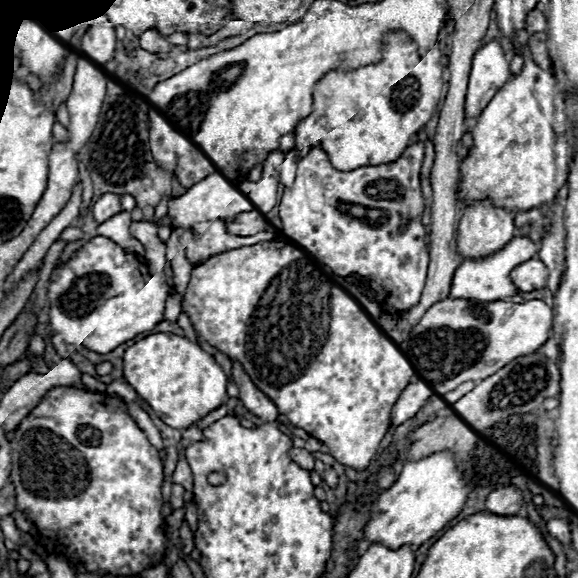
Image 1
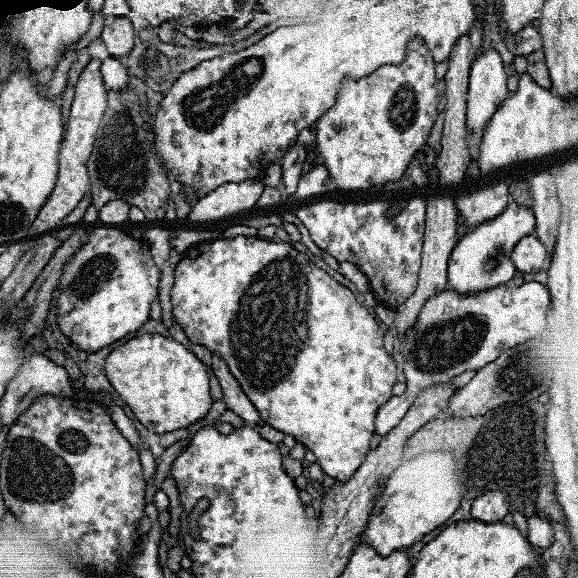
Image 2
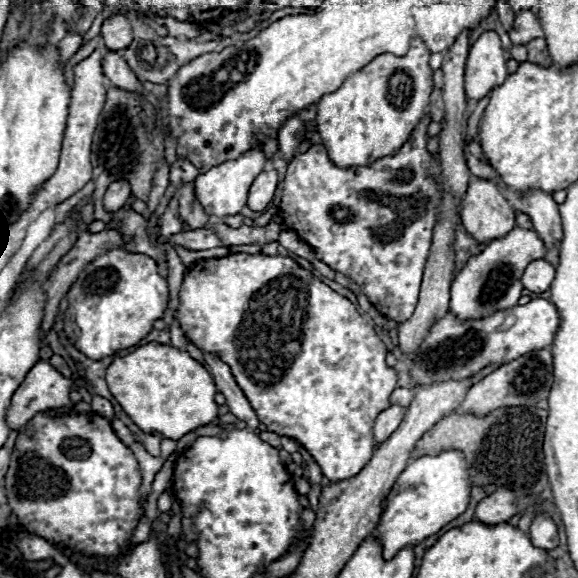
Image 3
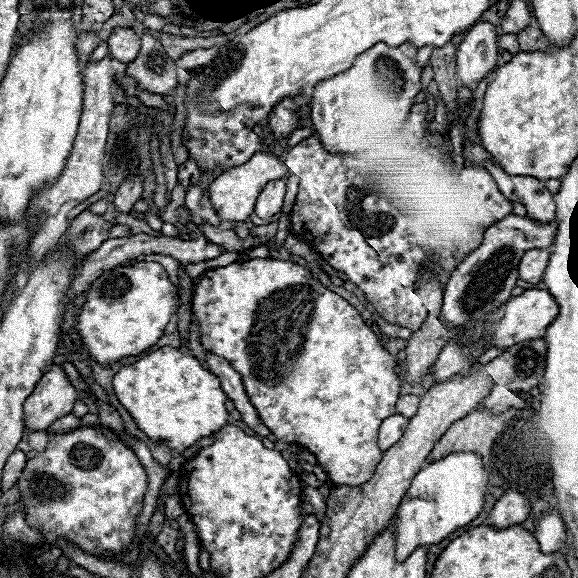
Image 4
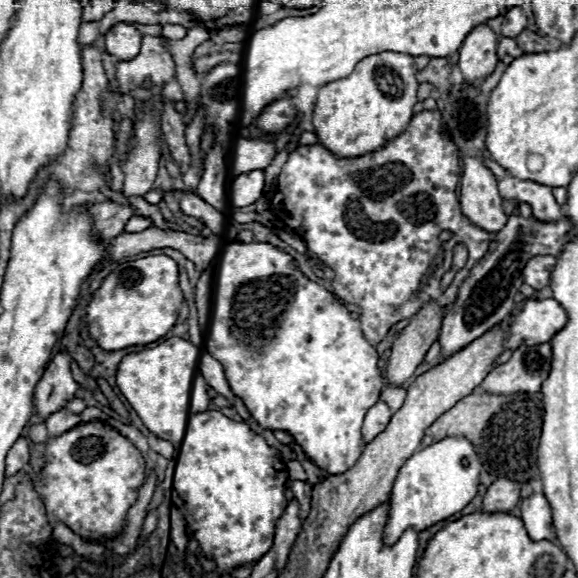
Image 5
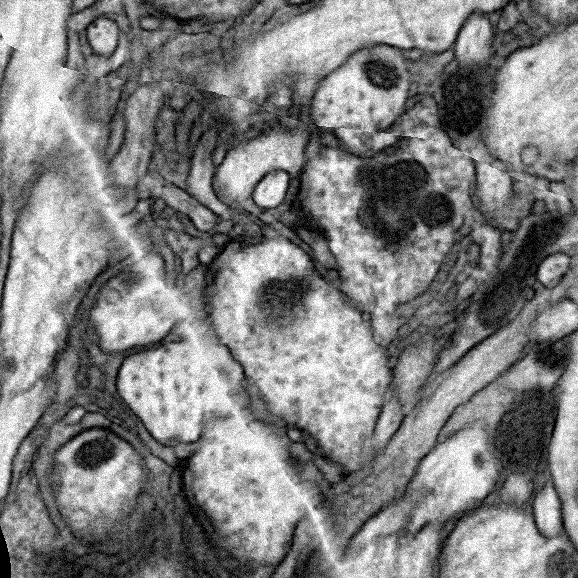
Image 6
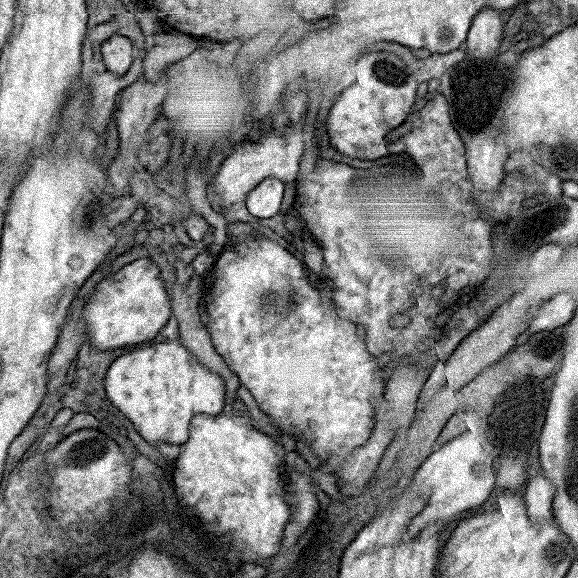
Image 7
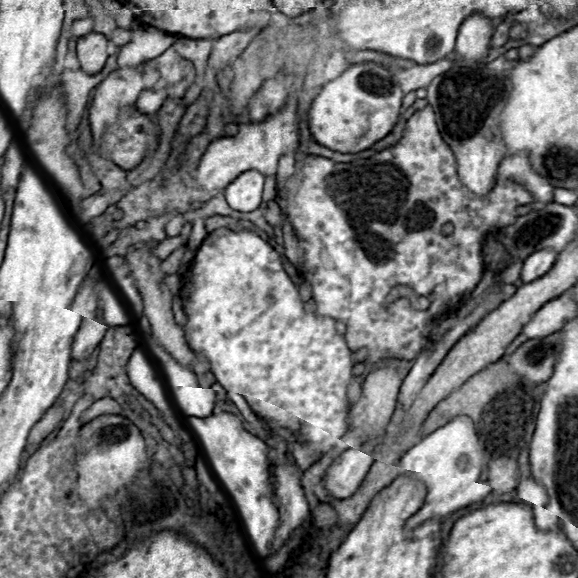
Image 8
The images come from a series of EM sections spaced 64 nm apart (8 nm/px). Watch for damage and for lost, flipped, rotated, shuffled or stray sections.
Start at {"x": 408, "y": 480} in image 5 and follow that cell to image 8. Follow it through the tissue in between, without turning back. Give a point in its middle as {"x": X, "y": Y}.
{"x": 447, "y": 465}

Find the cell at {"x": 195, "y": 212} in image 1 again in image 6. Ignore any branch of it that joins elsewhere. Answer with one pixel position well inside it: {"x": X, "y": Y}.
{"x": 242, "y": 168}

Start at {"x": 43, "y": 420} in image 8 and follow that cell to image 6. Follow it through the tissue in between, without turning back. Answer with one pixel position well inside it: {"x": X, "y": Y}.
{"x": 25, "y": 452}

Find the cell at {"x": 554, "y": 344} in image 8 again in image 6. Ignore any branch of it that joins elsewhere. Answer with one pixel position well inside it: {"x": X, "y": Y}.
{"x": 542, "y": 369}

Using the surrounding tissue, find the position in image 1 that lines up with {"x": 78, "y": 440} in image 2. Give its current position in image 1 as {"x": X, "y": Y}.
{"x": 93, "y": 433}

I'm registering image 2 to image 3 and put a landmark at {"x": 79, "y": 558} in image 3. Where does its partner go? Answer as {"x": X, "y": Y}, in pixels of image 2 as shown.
{"x": 78, "y": 554}

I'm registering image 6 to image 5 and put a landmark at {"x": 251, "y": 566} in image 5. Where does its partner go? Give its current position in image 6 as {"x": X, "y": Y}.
{"x": 267, "y": 574}

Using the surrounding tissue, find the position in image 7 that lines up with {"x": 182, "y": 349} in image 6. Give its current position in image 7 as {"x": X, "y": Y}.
{"x": 170, "y": 351}

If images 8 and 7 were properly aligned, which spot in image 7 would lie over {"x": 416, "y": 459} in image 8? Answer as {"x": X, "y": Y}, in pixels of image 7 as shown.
{"x": 436, "y": 465}

